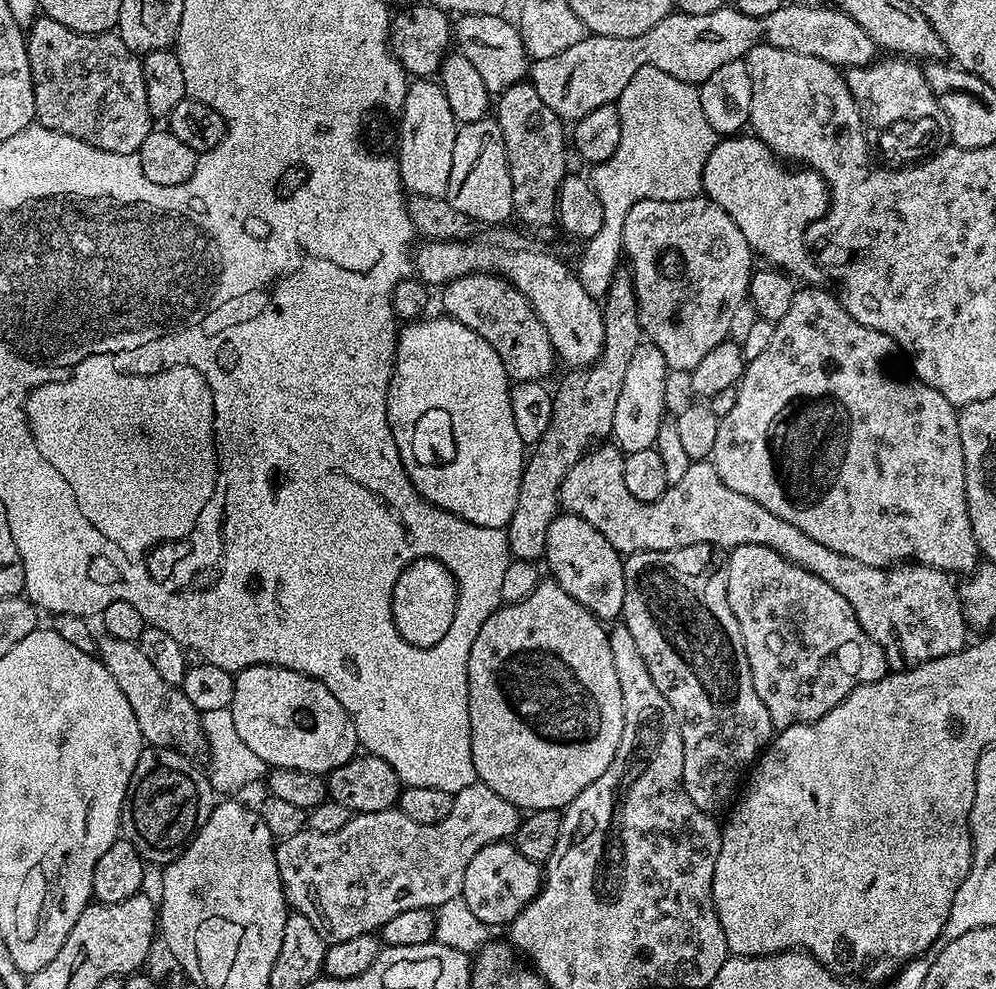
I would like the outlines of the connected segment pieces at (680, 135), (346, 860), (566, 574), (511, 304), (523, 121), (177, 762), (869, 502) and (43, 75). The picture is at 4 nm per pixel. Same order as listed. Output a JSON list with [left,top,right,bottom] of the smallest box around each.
[[574,66,718,298],[276,782,521,945],[543,512,626,622],[440,272,554,381],[494,82,568,228],[120,747,218,866],[710,286,978,574],[26,15,154,154]]

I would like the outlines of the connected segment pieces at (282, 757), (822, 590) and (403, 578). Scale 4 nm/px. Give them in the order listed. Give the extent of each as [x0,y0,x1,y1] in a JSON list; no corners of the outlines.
[[231,664,357,774],[726,544,888,729],[391,559,457,649]]

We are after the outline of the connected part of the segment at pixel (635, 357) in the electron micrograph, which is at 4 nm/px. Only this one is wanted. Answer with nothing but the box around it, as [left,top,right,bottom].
[611,342,670,454]

